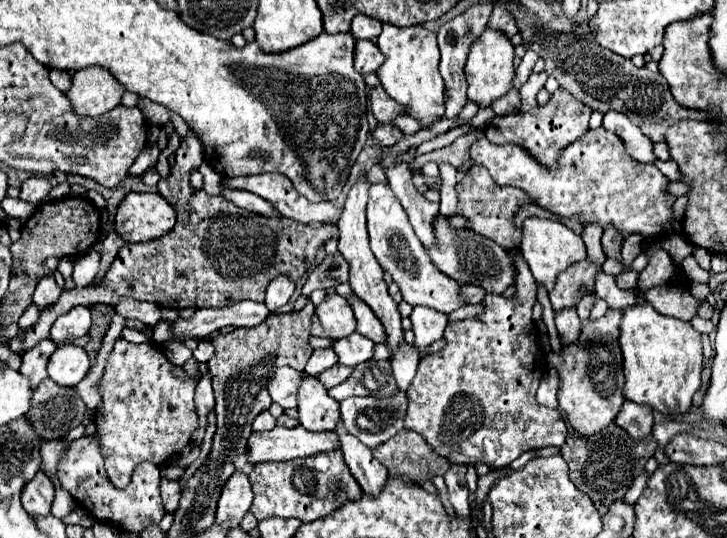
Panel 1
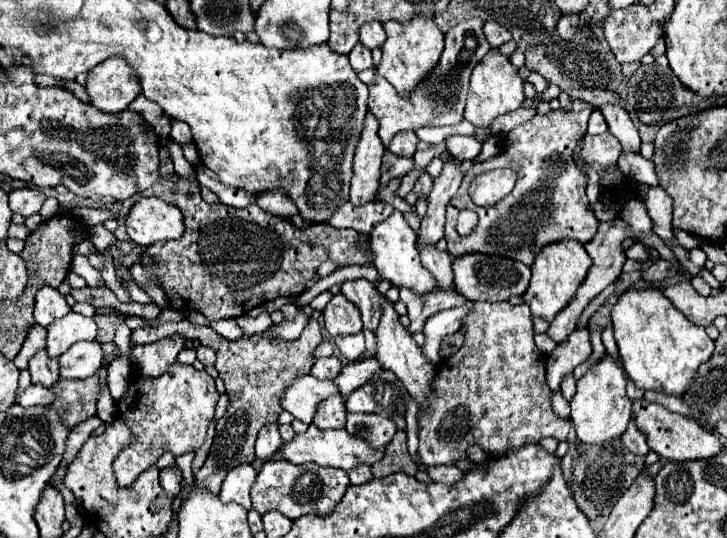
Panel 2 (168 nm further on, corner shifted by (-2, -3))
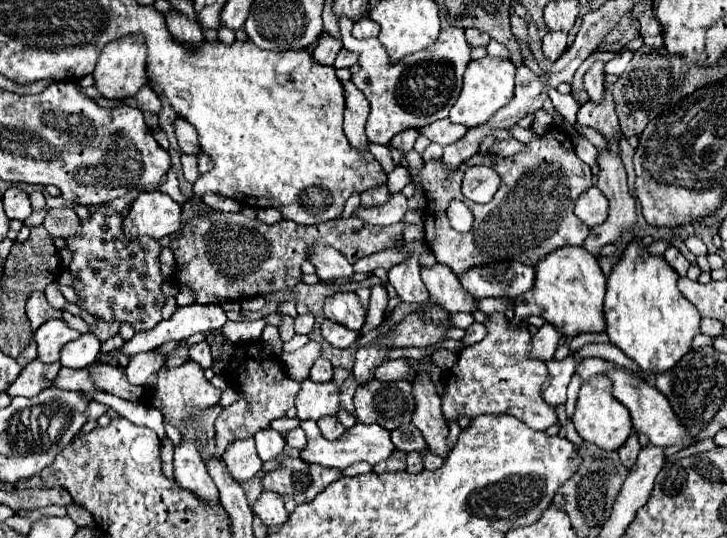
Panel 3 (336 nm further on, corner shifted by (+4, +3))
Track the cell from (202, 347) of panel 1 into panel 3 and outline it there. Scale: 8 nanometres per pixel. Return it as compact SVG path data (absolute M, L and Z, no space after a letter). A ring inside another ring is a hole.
M198 342L198 344L190 346L188 354L190 354L190 360L198 362L202 368L212 368L212 364L214 364L214 360L210 356L210 346L206 342Z

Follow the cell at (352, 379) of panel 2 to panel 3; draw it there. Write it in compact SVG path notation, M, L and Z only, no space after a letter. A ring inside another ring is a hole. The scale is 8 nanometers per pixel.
M382 360L374 370L376 380L384 382L396 382L396 380L408 380L408 364L406 360Z

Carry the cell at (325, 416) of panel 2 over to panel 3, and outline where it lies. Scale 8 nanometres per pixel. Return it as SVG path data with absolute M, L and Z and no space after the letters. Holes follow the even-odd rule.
M322 416L318 420L318 428L322 430L324 438L338 438L340 434L346 432L346 428L342 428L342 424L336 420L336 416Z

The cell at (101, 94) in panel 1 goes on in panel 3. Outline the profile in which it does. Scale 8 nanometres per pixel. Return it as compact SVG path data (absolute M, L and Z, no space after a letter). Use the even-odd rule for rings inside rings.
M120 38L104 46L100 52L98 64L92 72L94 76L94 86L100 90L104 98L128 98L134 96L142 86L148 84L144 76L144 66L146 66L146 46L142 38Z

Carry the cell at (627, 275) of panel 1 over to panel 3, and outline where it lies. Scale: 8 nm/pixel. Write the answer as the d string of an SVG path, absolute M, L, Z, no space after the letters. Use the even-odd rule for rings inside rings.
M670 246L670 248L664 252L664 260L680 274L680 277L686 276L690 264L688 264L688 260L680 254L678 248L672 248L672 246Z

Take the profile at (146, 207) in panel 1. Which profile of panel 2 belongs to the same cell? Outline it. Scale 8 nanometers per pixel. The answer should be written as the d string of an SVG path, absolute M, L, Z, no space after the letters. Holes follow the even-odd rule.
M140 198L134 206L132 206L132 210L130 210L130 214L126 216L126 234L130 236L130 240L134 242L134 244L140 244L140 246L152 246L154 242L166 242L166 240L174 240L174 238L180 238L182 234L184 234L184 222L182 222L182 212L176 208L176 206L172 206L172 204L168 204L168 202L164 202L164 200L160 200L160 198Z

